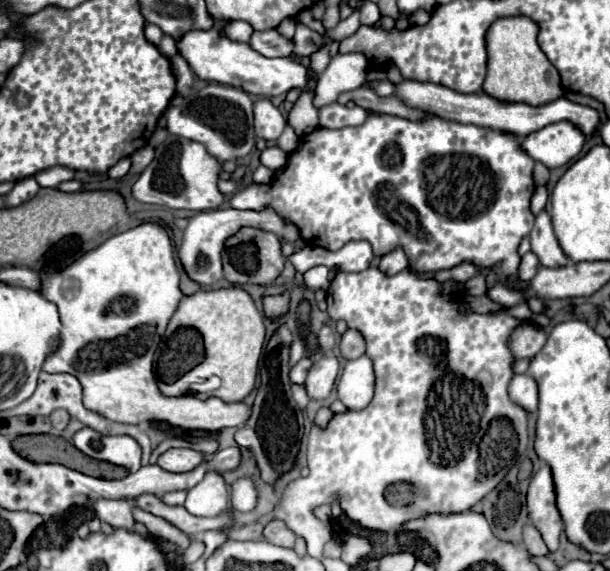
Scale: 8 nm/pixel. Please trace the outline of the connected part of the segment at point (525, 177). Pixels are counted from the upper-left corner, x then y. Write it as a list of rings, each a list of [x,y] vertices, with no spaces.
[[[372,115],[372,117],[368,117],[368,121],[364,125],[358,125],[358,127],[342,127],[342,129],[318,127],[310,135],[304,135],[300,139],[298,149],[288,155],[286,165],[280,171],[276,171],[274,179],[268,185],[252,183],[250,187],[240,189],[230,199],[230,207],[234,207],[234,209],[262,209],[264,205],[270,205],[278,215],[286,217],[290,223],[294,223],[300,229],[300,235],[306,243],[318,245],[318,247],[324,247],[330,251],[338,251],[342,245],[346,245],[350,241],[368,241],[374,247],[374,255],[378,255],[378,257],[390,253],[396,247],[402,247],[408,255],[412,269],[416,269],[418,273],[450,269],[462,261],[472,261],[484,269],[490,269],[490,273],[486,277],[486,283],[490,287],[490,285],[498,283],[496,271],[500,271],[504,275],[502,283],[506,283],[508,275],[516,277],[518,263],[520,263],[518,245],[520,245],[522,237],[526,237],[534,227],[534,215],[530,213],[530,197],[534,193],[532,167],[534,167],[534,159],[528,157],[518,147],[518,137],[510,135],[510,133],[500,133],[500,131],[492,131],[492,129],[478,127],[478,125],[464,125],[464,123],[448,121],[442,117],[430,117],[426,121],[408,121],[408,119],[400,119],[394,115]]]

